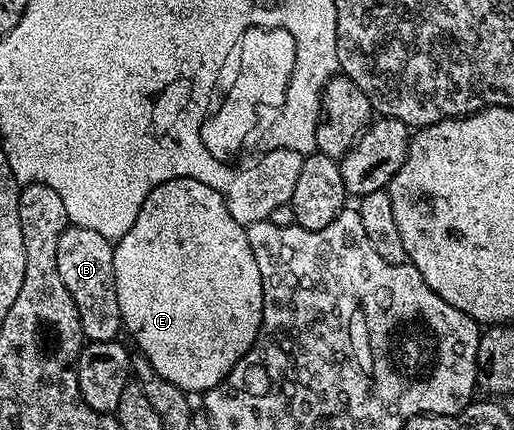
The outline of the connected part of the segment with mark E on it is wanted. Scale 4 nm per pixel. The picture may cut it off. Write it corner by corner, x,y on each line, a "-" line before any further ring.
176,178
159,184
159,188
152,190
147,200
143,200
139,216
135,216
135,224
131,224
131,228
123,237
116,239
113,255
121,321
127,334
129,330
130,336
137,341
136,349
149,361
151,368
155,368
155,372
159,372
163,380
171,380
171,384
186,392
204,392
218,386
233,371
239,359
252,348
263,320
263,280
259,276
259,264
255,264
255,252
251,252
246,227
240,226
235,216
227,212
224,193
215,188
207,188
207,184
190,178

